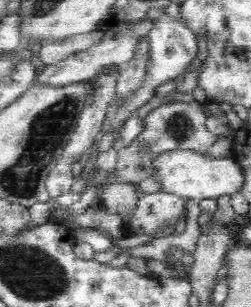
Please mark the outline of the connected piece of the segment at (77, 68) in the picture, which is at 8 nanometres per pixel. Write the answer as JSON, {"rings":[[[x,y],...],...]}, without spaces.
{"rings":[[[122,34],[122,36],[117,36],[116,38],[102,39],[100,43],[92,45],[86,50],[72,53],[65,60],[45,66],[37,79],[42,85],[50,86],[66,86],[66,84],[94,79],[107,70],[107,68],[114,65],[120,66],[128,62],[134,56],[134,50],[136,50],[136,46],[138,46],[140,40],[141,38],[134,34]]]}

